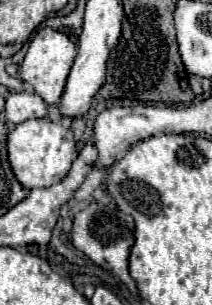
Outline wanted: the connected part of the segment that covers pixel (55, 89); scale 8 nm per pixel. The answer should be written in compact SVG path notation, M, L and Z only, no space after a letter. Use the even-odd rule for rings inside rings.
M44 27L44 29L40 29L36 33L36 37L32 39L32 43L30 43L28 51L26 51L26 57L24 57L24 63L22 63L22 69L20 69L20 77L22 77L22 81L30 83L34 87L34 91L48 105L54 105L62 97L64 85L66 85L66 77L70 73L70 67L74 63L76 53L78 53L78 47L68 39L68 35L64 35L58 29Z

